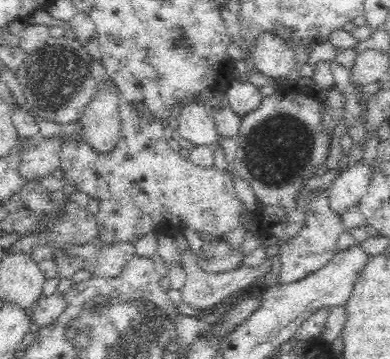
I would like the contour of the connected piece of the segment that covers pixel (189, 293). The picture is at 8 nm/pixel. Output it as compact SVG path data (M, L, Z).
M185 248L180 254L180 262L186 272L186 280L180 288L183 302L195 309L213 309L221 304L225 304L228 298L235 296L239 292L245 292L250 289L261 287L263 278L267 276L271 269L271 262L268 260L256 267L241 266L235 270L211 274L203 272L197 264L196 255L190 251L190 248Z

